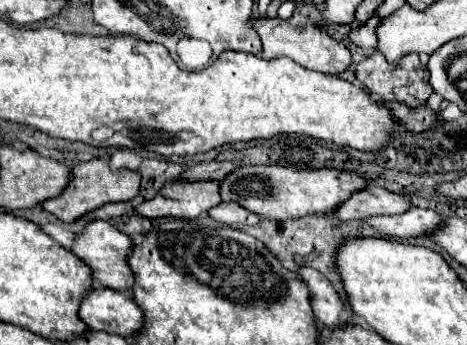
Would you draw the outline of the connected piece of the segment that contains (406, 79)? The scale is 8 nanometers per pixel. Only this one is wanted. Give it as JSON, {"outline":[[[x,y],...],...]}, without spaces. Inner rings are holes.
{"outline":[[[372,53],[370,57],[366,57],[358,67],[356,67],[356,79],[368,89],[368,93],[372,93],[372,97],[376,99],[384,99],[384,101],[398,101],[404,103],[408,107],[420,107],[428,101],[428,97],[434,93],[428,79],[430,73],[428,69],[420,63],[418,55],[406,55],[404,59],[400,59],[400,63],[388,63],[382,55]]]}

